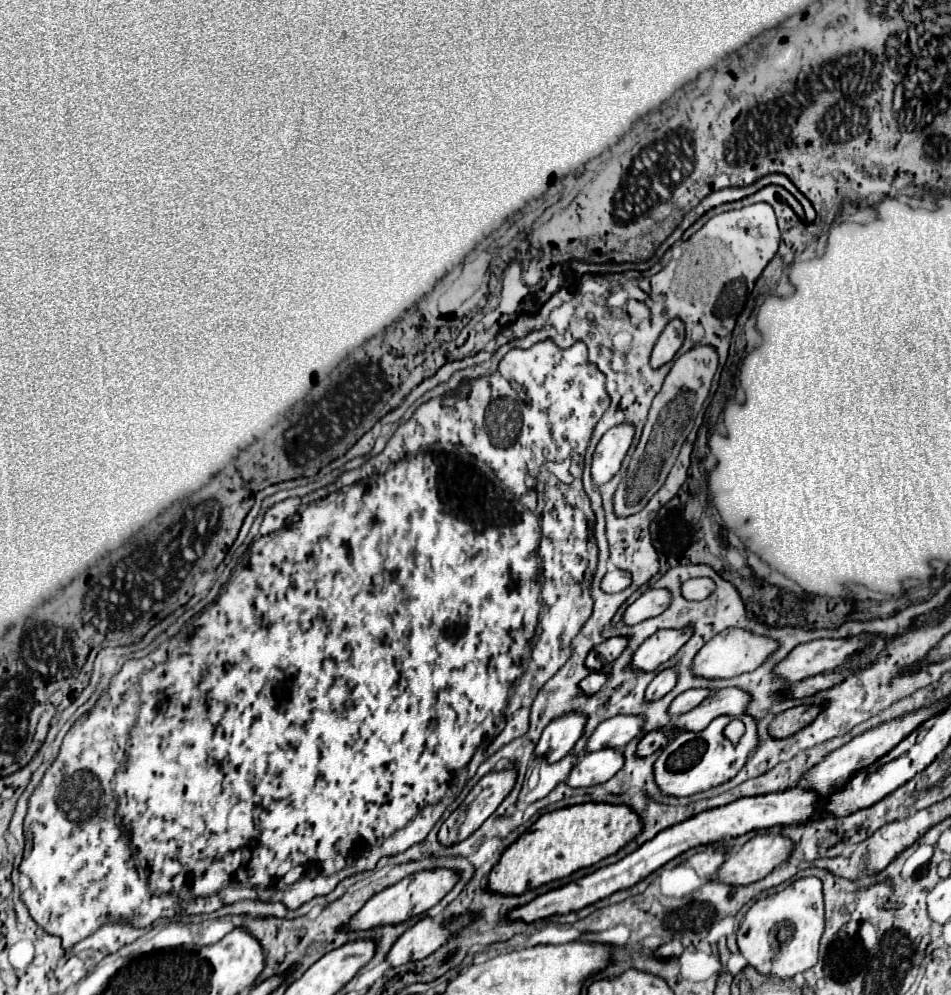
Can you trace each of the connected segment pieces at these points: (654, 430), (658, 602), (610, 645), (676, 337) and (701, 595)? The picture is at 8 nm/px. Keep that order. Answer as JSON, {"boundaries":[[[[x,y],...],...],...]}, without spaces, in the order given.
{"boundaries":[[[[696,346],[674,362],[670,374],[664,380],[662,390],[656,394],[652,402],[648,420],[644,424],[640,442],[628,464],[626,476],[624,480],[620,480],[614,492],[614,514],[616,516],[626,518],[626,516],[638,514],[650,502],[650,498],[658,492],[658,488],[662,488],[662,484],[666,482],[670,468],[680,452],[680,446],[688,438],[694,426],[696,414],[700,412],[708,396],[716,366],[718,366],[718,356],[716,356],[716,350],[710,346]]],[[[646,590],[634,604],[630,604],[622,616],[622,624],[634,626],[648,618],[654,618],[662,614],[670,604],[670,592],[668,590]]],[[[608,638],[608,640],[604,640],[602,644],[594,646],[590,650],[590,654],[586,656],[586,668],[590,672],[604,670],[608,664],[612,664],[622,654],[626,644],[628,644],[628,638]]],[[[676,318],[660,334],[660,338],[658,338],[658,342],[656,342],[654,350],[652,350],[650,366],[660,368],[666,362],[670,362],[676,356],[676,352],[680,350],[682,342],[684,342],[684,324]]],[[[692,578],[692,580],[686,580],[680,588],[682,592],[682,598],[686,600],[704,600],[710,596],[710,592],[714,590],[714,582],[708,580],[708,578]]]]}

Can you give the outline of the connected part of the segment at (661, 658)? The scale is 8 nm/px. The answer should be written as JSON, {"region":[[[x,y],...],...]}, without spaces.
{"region":[[[658,630],[654,636],[646,638],[640,648],[634,652],[630,670],[640,672],[654,672],[660,664],[664,664],[668,658],[672,658],[692,636],[692,630]]]}

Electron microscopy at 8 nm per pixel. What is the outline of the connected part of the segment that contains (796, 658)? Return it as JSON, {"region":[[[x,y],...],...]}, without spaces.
{"region":[[[862,634],[846,640],[812,640],[800,644],[774,666],[774,676],[794,684],[808,676],[830,672],[846,664],[846,660],[850,660],[854,652],[858,652],[866,644],[872,644],[872,640],[874,638]]]}

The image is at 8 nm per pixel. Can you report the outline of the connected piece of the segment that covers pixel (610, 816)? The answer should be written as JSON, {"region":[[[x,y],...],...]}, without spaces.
{"region":[[[576,804],[540,816],[532,828],[508,846],[498,864],[490,870],[488,888],[504,896],[520,896],[558,878],[566,878],[580,868],[588,868],[628,844],[642,830],[642,820],[628,806]]]}

